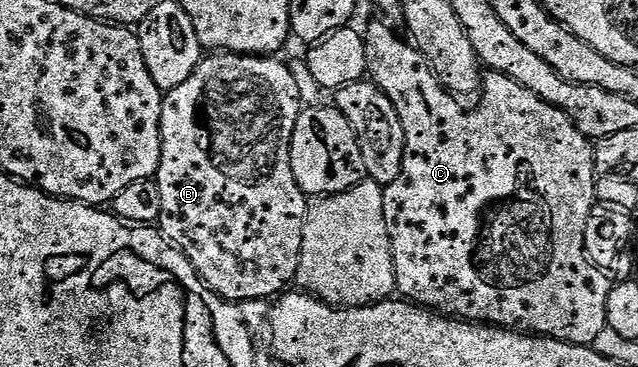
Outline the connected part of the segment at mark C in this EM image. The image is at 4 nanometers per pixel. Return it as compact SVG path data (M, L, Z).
M370 24L368 31L363 32L363 39L368 58L367 74L371 82L375 83L378 89L382 89L386 97L390 97L394 109L398 109L398 117L404 130L402 173L398 173L395 181L384 187L384 216L392 242L392 264L396 266L396 291L404 294L401 296L405 300L449 317L481 325L515 329L517 332L531 333L537 337L560 339L564 343L595 344L598 333L602 333L602 329L608 326L606 301L613 284L608 283L607 277L604 276L607 274L601 268L595 267L584 252L586 221L598 202L595 150L590 140L576 128L575 121L569 115L562 113L562 109L542 101L542 97L530 93L530 89L518 85L518 81L502 73L488 71L482 79L482 94L479 96L481 99L476 111L464 111L463 105L460 104L463 102L441 85L415 46L408 41L403 43L386 24Z

